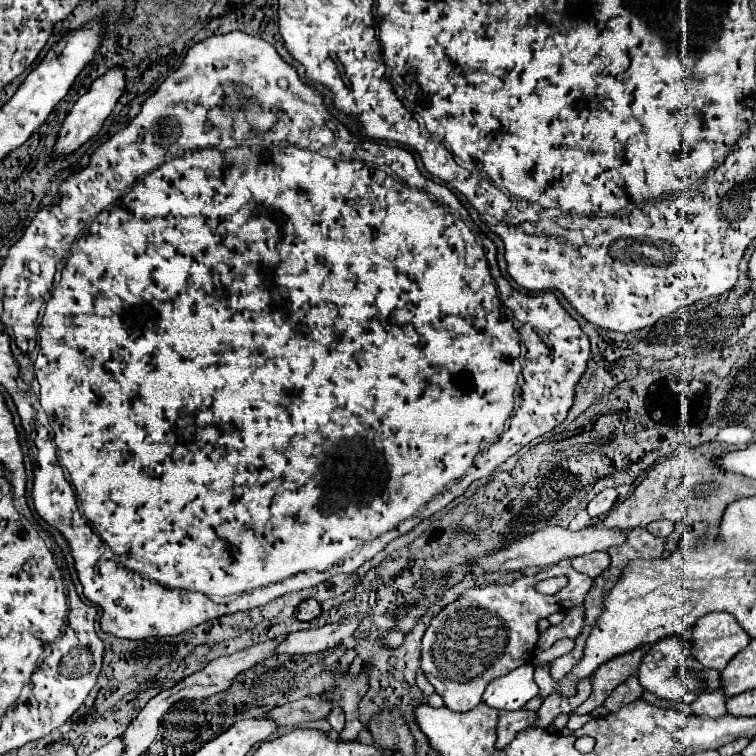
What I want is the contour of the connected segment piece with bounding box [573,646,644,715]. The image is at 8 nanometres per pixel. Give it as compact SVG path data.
M644 646L636 648L634 652L628 652L626 656L616 656L614 660L608 660L606 664L602 664L602 668L598 668L598 672L592 674L592 694L590 698L580 704L574 714L585 715L590 714L594 708L602 706L606 696L620 684L624 684L624 680L628 680L630 676L636 674L640 660L644 656Z

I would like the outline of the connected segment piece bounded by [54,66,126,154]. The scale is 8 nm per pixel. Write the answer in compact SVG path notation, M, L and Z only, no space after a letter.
M114 66L112 70L108 70L106 74L102 74L100 78L96 78L90 86L90 90L74 104L74 108L70 110L70 114L66 116L58 142L54 146L56 154L70 154L76 148L80 148L86 140L90 140L92 136L96 136L104 124L104 120L110 116L110 112L114 110L114 106L118 104L120 96L124 94L124 86L126 86L126 76L124 76L124 68L122 66Z

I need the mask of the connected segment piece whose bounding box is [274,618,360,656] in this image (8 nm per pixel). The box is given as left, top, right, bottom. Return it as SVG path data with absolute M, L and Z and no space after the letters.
M344 618L336 624L326 624L316 630L300 630L284 636L282 644L274 650L274 656L282 654L314 654L338 646L346 636L358 628L356 618Z

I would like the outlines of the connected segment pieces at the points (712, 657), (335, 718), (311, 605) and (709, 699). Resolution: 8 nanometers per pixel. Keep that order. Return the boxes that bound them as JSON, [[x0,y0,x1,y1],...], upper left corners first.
[[690,612,750,670],[328,706,344,732],[296,598,322,622],[692,692,726,718]]

